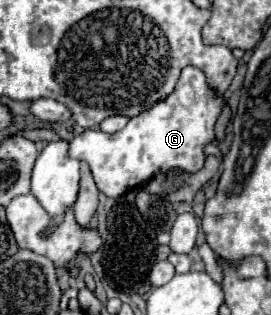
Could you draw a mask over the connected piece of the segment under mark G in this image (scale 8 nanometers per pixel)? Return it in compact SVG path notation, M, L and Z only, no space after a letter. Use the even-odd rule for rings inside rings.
M188 66L180 74L176 90L166 100L160 100L150 110L130 118L116 134L106 134L96 128L84 130L68 142L68 156L86 160L96 186L106 196L118 198L136 188L138 182L152 178L156 172L168 172L172 168L182 168L184 172L200 170L206 158L204 146L214 140L214 124L222 108L222 96L212 96L204 74L198 68Z

